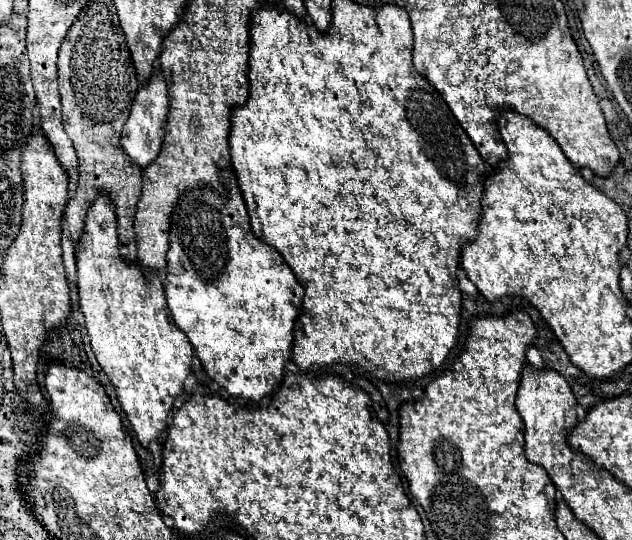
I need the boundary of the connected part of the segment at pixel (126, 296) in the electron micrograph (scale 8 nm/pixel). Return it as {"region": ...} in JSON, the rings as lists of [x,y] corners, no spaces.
{"region":[[[92,204],[84,234],[76,246],[76,270],[78,270],[78,290],[80,290],[80,308],[86,318],[86,328],[92,344],[92,352],[110,378],[118,402],[128,416],[140,444],[164,444],[168,430],[170,410],[180,394],[184,394],[184,382],[192,374],[192,346],[186,334],[172,322],[170,310],[166,306],[164,284],[158,274],[148,276],[138,264],[126,264],[118,252],[118,234],[116,234],[116,216],[112,204]]]}

